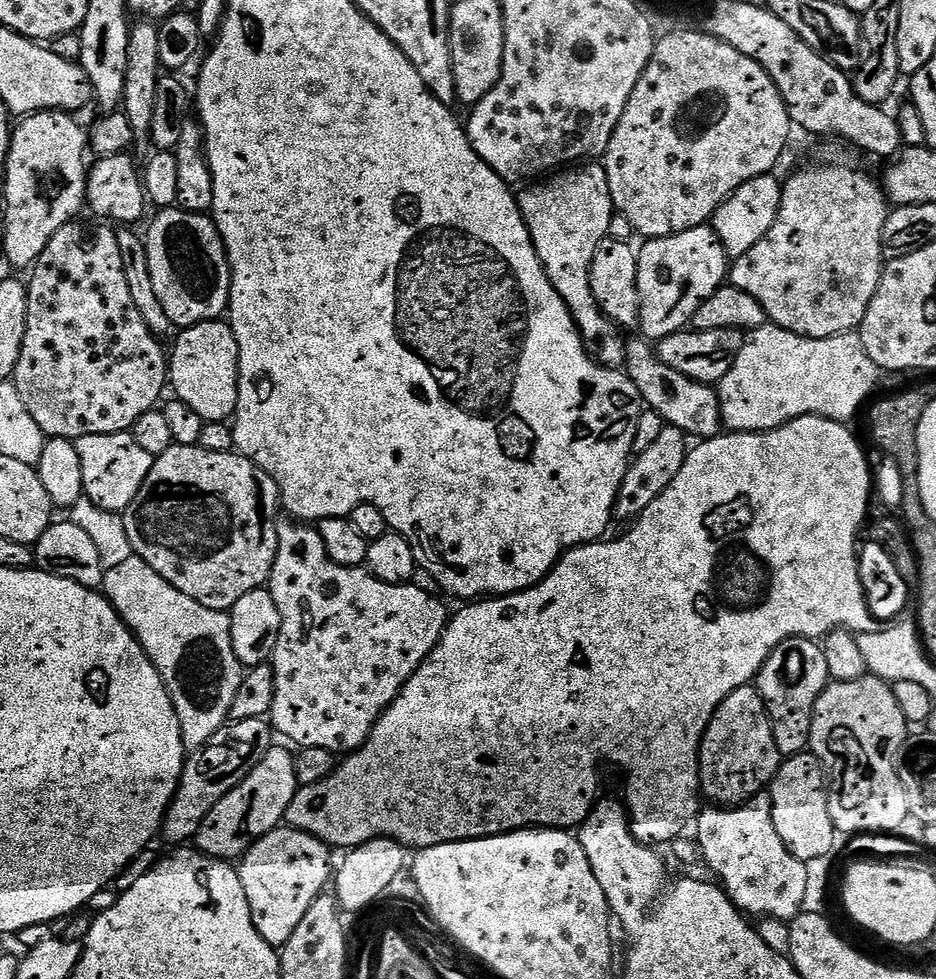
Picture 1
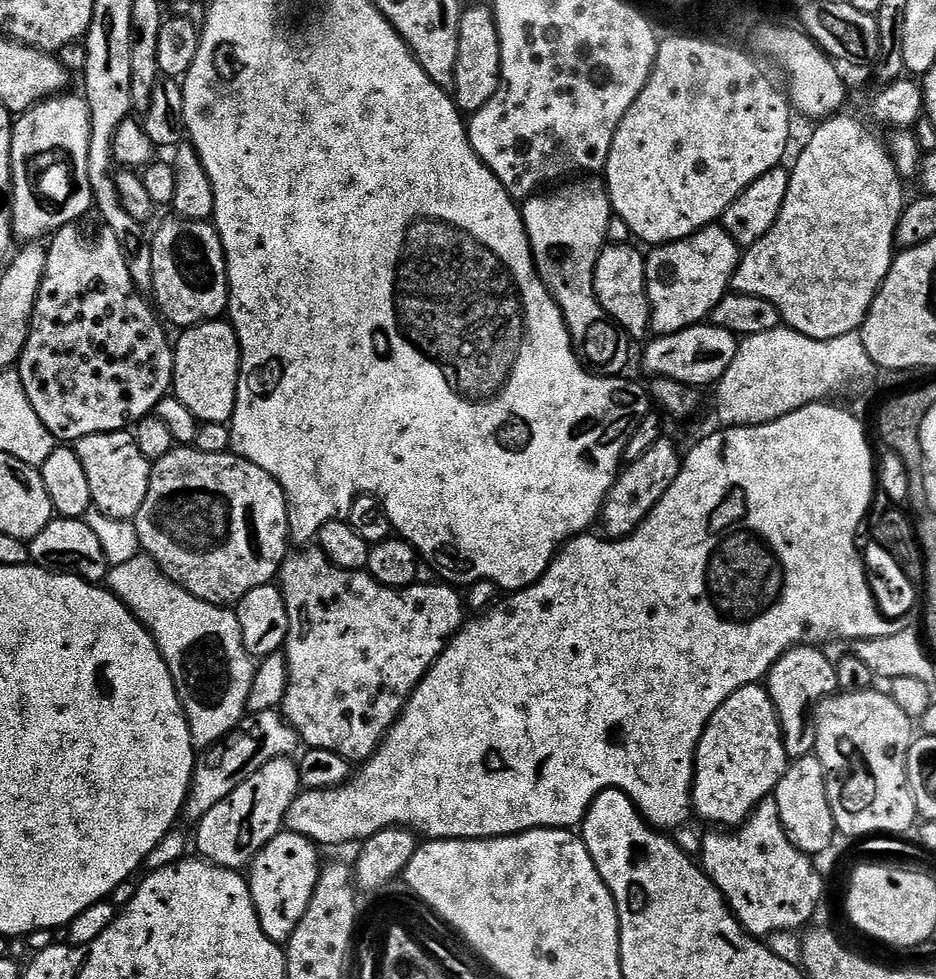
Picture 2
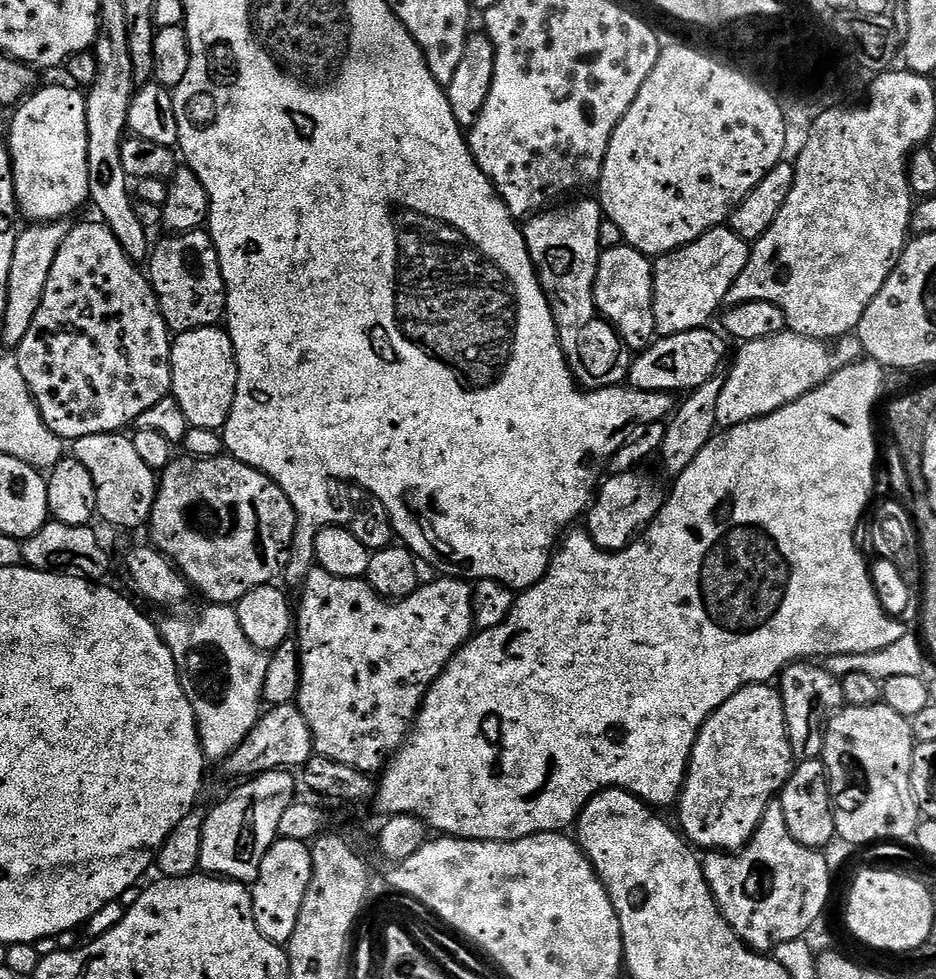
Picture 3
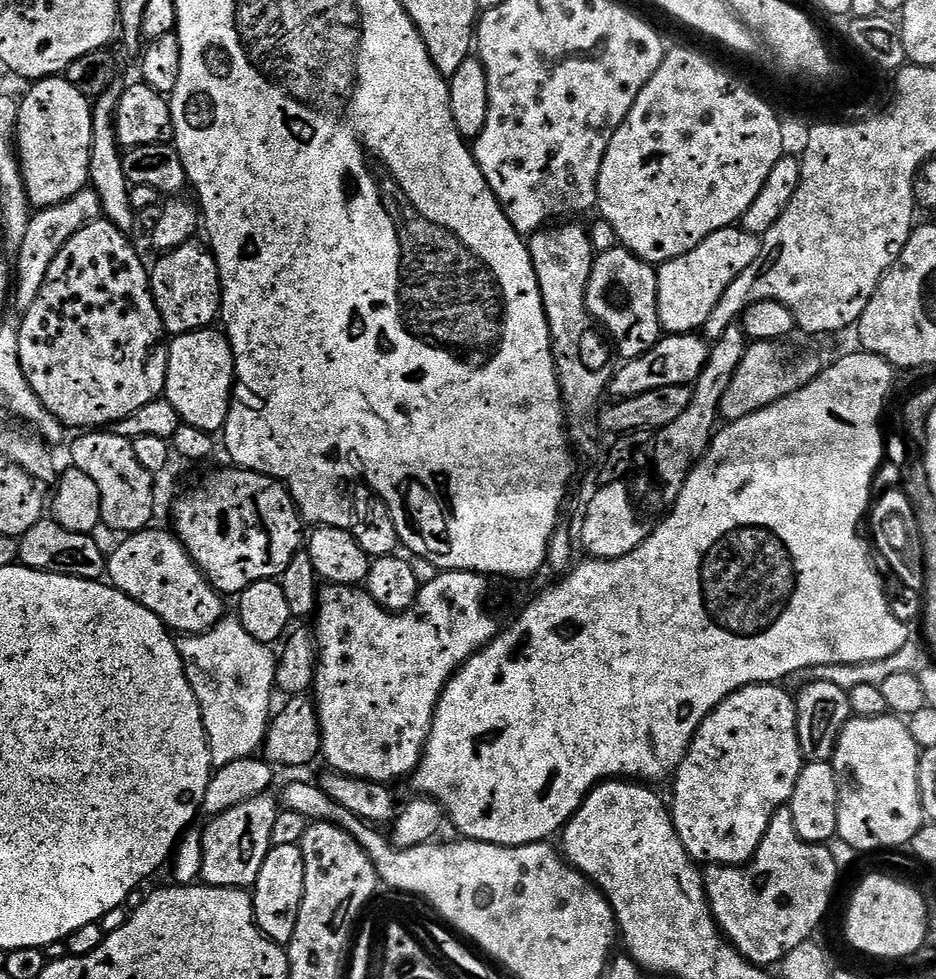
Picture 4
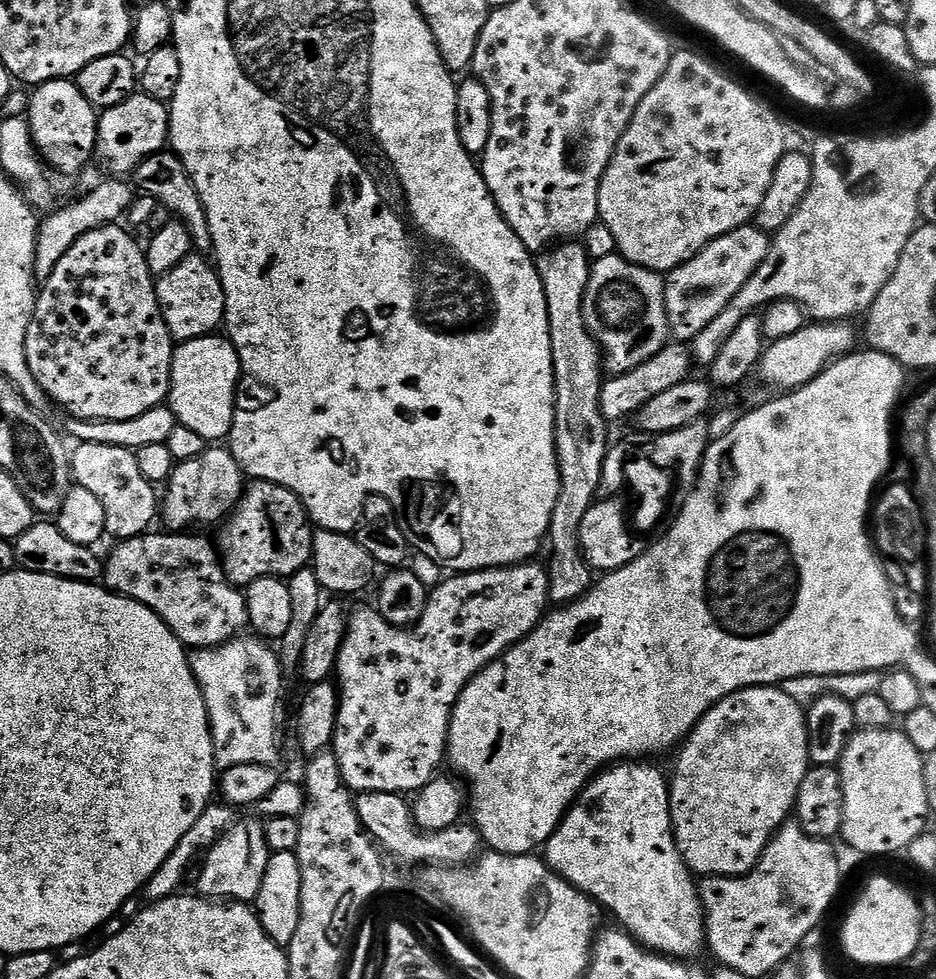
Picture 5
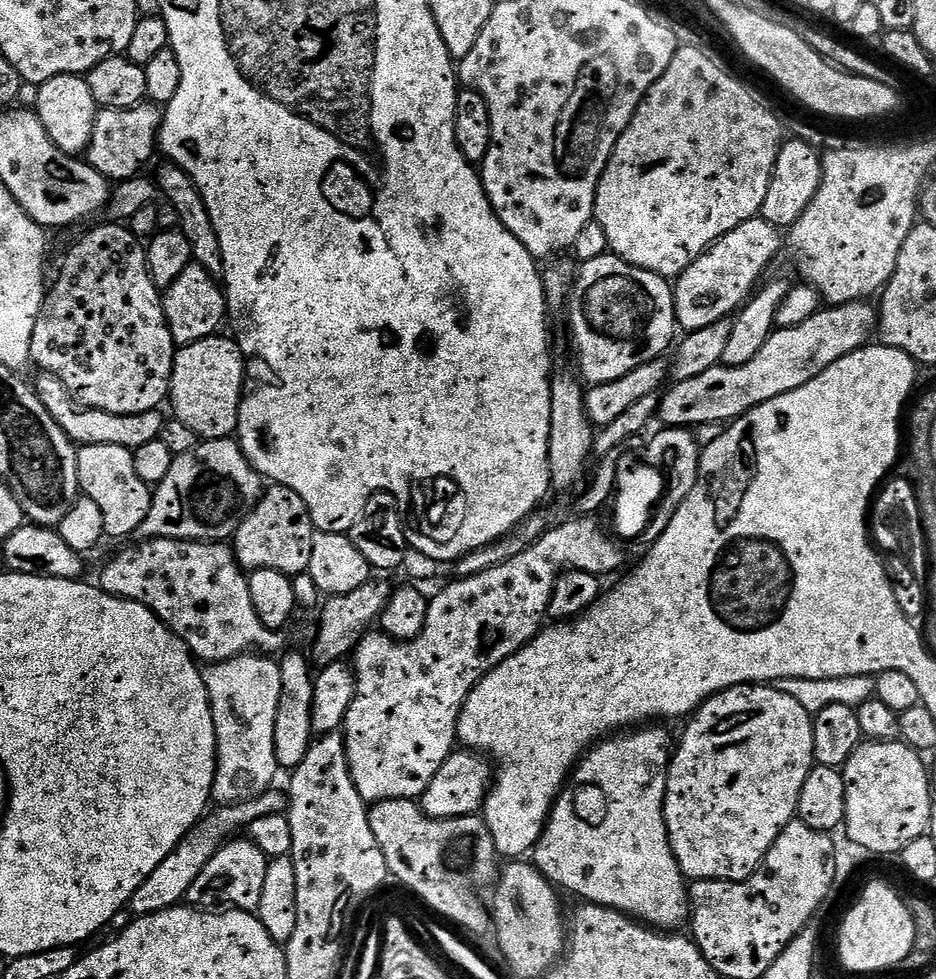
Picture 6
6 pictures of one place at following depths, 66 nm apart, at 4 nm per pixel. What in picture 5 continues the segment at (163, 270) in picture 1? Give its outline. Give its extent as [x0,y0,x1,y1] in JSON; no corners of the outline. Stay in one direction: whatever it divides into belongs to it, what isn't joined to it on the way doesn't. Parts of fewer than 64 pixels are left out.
[156,255,224,342]

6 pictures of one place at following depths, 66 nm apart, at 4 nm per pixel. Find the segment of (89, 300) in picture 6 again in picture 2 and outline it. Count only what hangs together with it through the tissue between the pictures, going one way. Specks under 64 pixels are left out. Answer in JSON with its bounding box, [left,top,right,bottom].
[18,222,174,442]

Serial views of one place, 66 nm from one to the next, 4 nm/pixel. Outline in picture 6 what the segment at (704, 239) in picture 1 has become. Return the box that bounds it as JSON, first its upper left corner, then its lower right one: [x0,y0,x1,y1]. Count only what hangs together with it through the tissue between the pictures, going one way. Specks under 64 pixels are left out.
[675,218,782,333]

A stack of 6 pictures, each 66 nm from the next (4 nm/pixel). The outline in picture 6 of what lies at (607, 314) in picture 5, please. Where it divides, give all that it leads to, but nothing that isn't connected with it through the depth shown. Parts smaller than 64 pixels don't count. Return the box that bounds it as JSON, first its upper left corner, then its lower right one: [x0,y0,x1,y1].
[566,254,677,385]

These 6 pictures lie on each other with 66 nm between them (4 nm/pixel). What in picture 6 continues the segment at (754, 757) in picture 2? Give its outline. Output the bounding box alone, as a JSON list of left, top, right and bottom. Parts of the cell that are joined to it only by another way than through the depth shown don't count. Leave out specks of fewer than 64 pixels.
[664,684,817,880]

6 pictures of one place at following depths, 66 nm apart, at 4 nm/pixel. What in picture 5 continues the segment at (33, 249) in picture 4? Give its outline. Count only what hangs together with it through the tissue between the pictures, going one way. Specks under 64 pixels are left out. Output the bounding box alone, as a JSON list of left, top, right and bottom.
[35,178,134,278]

